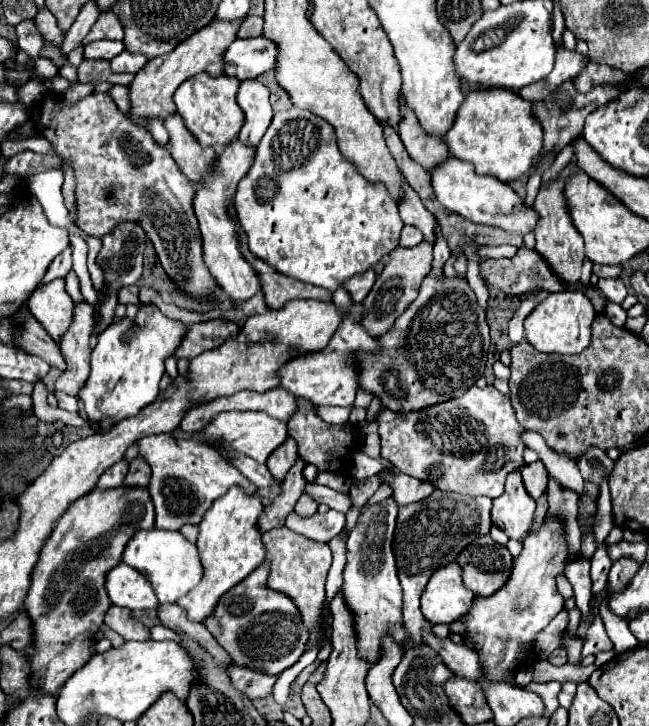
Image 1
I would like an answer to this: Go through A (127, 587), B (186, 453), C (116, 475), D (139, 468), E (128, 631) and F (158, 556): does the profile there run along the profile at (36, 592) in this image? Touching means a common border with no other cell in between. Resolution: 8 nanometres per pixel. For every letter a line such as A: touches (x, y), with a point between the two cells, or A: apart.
A: touches (105, 580)
B: touches (153, 505)
C: touches (108, 487)
D: touches (134, 486)
E: touches (105, 614)
F: touches (131, 537)

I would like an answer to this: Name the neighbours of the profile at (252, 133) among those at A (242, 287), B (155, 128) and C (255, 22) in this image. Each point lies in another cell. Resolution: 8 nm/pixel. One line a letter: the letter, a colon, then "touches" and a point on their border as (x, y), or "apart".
A: touches (245, 144)
B: apart
C: apart

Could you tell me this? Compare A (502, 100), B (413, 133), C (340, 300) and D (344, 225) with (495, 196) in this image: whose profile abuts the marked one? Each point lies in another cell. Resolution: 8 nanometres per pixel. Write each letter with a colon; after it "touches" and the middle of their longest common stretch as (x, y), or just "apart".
A: touches (475, 170)
B: touches (439, 163)
C: apart
D: apart

